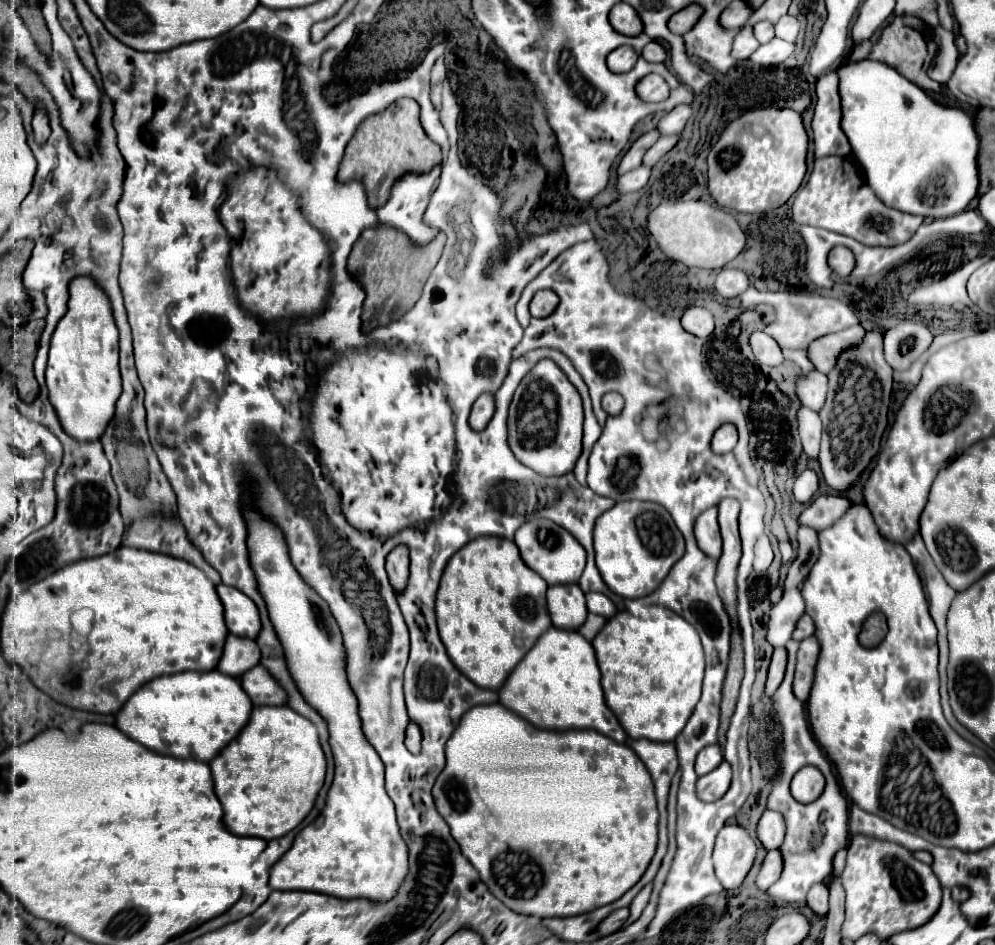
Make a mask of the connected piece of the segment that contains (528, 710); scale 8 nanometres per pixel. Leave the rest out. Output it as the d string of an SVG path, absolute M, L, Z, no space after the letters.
M550 626L500 688L500 704L538 728L592 728L616 742L626 740L626 732L604 702L594 648L576 630Z

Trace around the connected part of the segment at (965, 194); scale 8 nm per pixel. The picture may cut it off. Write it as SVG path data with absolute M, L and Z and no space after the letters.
M874 60L840 66L838 90L842 100L842 132L846 132L852 152L864 168L870 188L886 206L908 214L946 218L962 212L972 202L978 194L978 138L972 116L958 108L936 104L922 88L900 76L894 68Z

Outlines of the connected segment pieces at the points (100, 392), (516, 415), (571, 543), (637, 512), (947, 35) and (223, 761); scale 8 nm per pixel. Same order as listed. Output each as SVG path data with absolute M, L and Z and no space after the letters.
M86 276L70 282L68 312L58 322L50 340L46 386L62 430L70 438L76 438L78 442L94 442L102 438L106 424L114 418L118 396L122 394L118 328L112 318L108 296Z
M540 360L514 392L508 416L508 446L524 466L540 476L564 476L574 470L582 454L582 422L584 412L578 390L552 360Z
M534 518L534 520L526 522L524 526L520 526L514 542L516 542L526 566L530 566L534 572L538 572L548 582L548 586L578 582L578 578L584 570L584 564L586 564L586 550L562 526L558 526L546 518Z
M628 500L606 510L594 528L596 566L606 586L624 598L652 594L684 554L684 538L670 512L654 502Z
M938 24L934 28L934 40L938 44L938 54L928 70L928 76L940 84L946 84L958 64L958 50L954 44L954 34L942 28L942 24Z
M256 706L240 734L208 762L214 778L216 796L224 808L224 826L238 836L258 836L264 840L280 838L294 830L312 810L318 790L326 778L326 758L318 742L318 732L310 720L288 706Z

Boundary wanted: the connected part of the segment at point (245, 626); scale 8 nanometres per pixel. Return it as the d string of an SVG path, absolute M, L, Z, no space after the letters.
M216 586L216 592L224 606L224 622L230 634L256 638L260 632L260 616L256 604L242 594L238 588L232 586Z

